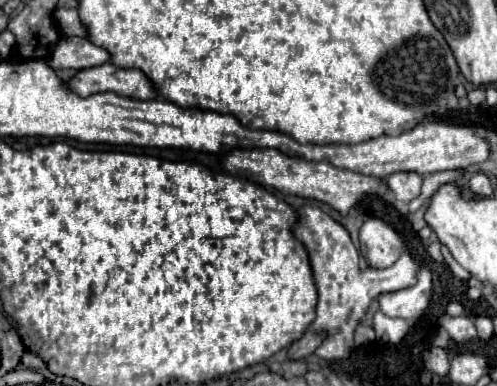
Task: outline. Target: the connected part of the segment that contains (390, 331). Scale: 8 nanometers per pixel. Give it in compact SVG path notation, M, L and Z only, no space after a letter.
M377 311L373 315L373 329L375 329L379 341L383 339L383 343L395 345L395 343L399 343L399 339L405 337L405 333L409 331L409 325L405 319L391 319L391 317L383 315L381 311Z

